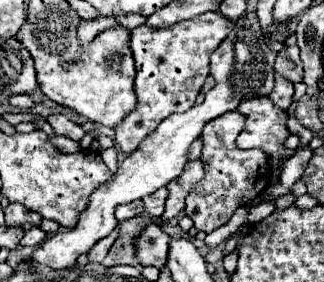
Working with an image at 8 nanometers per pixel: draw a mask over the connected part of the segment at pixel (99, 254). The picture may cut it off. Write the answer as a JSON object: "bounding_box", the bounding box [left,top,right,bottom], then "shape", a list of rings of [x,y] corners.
{"bounding_box":[88,229,118,263],"shape":[[[114,229],[110,235],[102,237],[102,239],[90,249],[90,253],[88,253],[88,261],[90,261],[90,263],[102,263],[104,257],[108,255],[112,243],[116,241],[116,237],[118,237],[118,229]]]}

